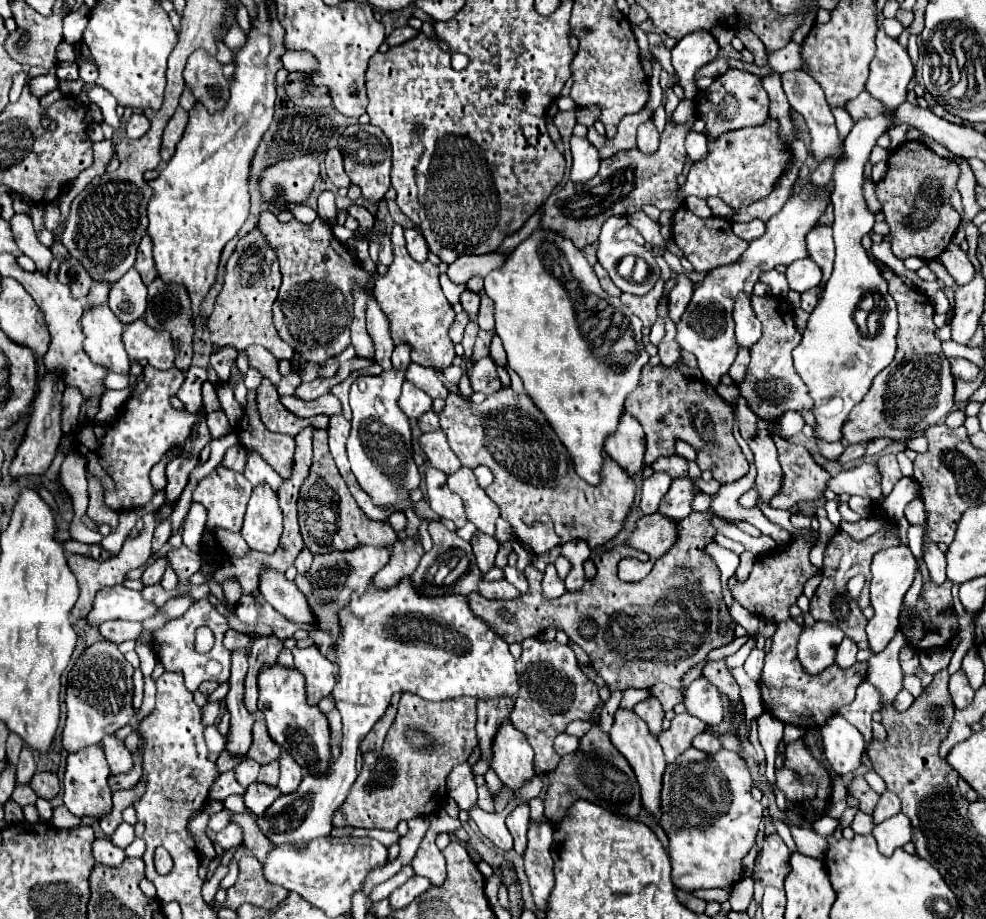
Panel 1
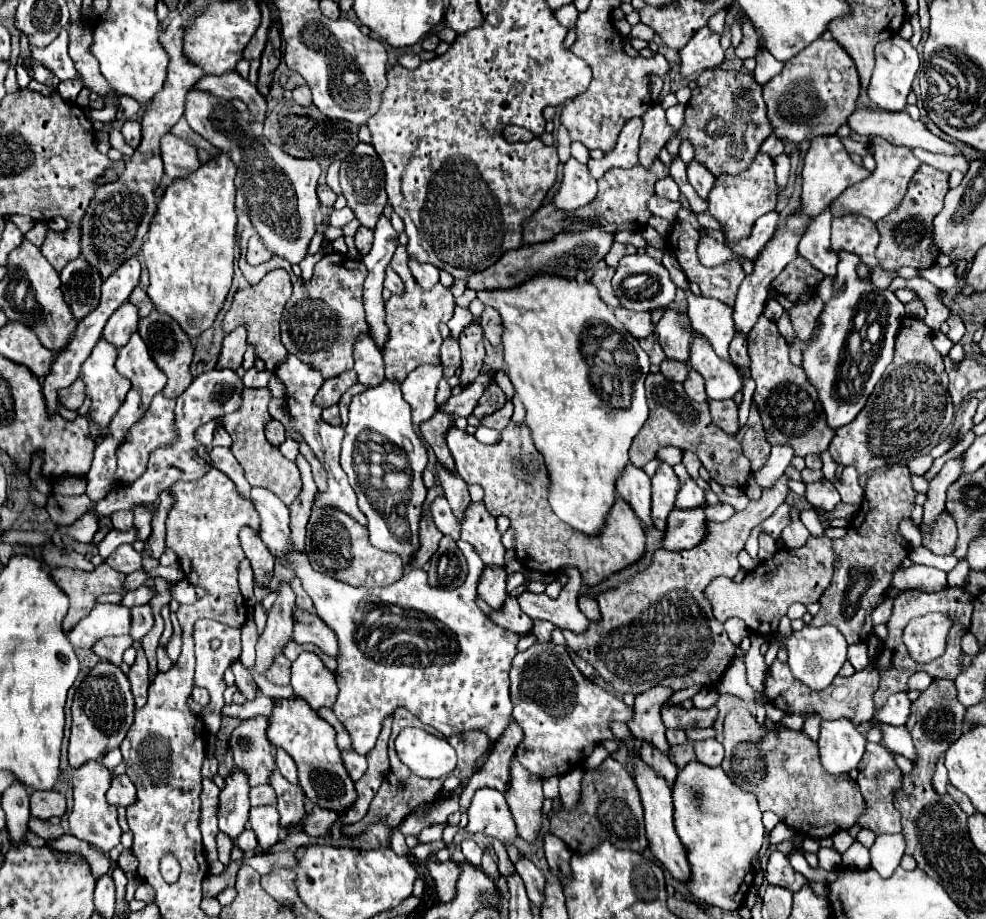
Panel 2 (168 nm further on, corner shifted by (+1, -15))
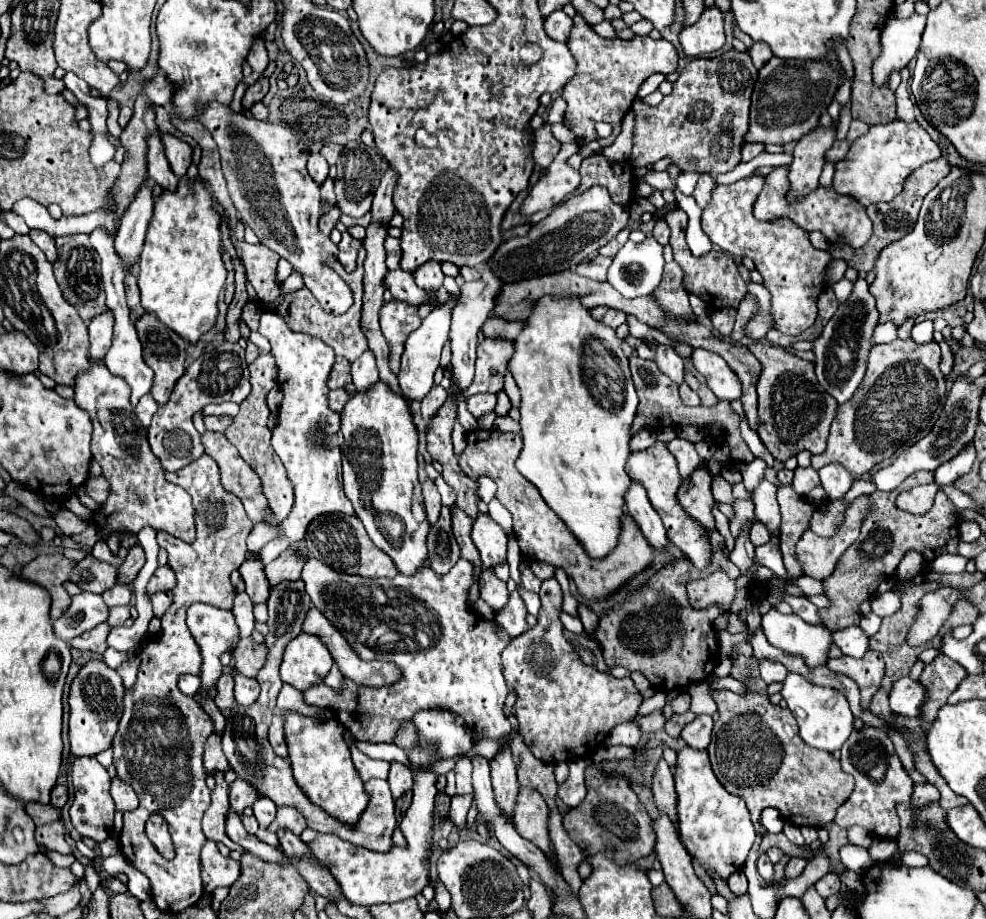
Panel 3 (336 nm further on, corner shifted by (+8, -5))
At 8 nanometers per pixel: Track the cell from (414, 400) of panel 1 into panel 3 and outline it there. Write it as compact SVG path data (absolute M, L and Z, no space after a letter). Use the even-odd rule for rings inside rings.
M444 277L444 289L448 291L450 299L442 305L438 305L424 321L422 325L408 335L406 339L406 345L404 345L404 353L402 353L402 365L400 365L400 373L398 373L398 379L400 379L400 387L402 387L402 393L406 397L410 397L412 401L414 399L422 399L428 389L432 387L432 377L434 377L434 371L438 369L438 361L440 361L440 351L442 347L446 345L448 341L448 331L450 331L450 313L452 309L456 307L456 301L458 301L458 295L460 295L460 287L456 285L456 281L452 277Z

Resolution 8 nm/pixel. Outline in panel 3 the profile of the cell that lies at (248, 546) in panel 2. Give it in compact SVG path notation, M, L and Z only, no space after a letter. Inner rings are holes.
M260 559L256 561L246 561L240 567L242 579L246 583L246 593L250 595L252 603L266 603L268 601L268 593L270 593L270 583L264 575L264 565Z

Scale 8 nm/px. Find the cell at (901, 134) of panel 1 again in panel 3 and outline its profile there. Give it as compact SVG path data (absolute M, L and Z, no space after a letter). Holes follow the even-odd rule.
M896 117L886 125L870 127L866 135L852 143L848 155L836 163L832 185L838 193L856 197L864 207L870 203L892 201L902 191L904 181L914 169L941 157L940 147L930 139L924 127L920 127L916 121L906 123Z

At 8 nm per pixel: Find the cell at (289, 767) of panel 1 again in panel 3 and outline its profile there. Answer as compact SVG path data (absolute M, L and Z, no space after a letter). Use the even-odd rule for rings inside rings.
M282 711L274 715L274 721L272 721L272 725L270 725L270 735L268 735L268 739L270 739L272 747L274 747L274 751L276 751L282 759L288 759L286 741L284 741L284 721L286 721L286 719L284 719L284 713L282 713Z

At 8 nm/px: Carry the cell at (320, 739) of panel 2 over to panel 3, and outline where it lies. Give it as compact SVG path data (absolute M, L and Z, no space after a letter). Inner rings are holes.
M286 713L286 743L296 783L316 807L340 823L354 825L358 823L370 797L364 789L364 781L356 773L348 743L342 735L344 725L336 719L320 723L298 713Z

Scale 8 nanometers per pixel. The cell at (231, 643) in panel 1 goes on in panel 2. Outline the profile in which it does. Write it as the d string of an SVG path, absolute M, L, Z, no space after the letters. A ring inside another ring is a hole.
M235 659L235 661L231 663L231 671L233 671L233 675L235 675L235 683L237 683L239 691L243 691L243 693L245 693L245 697L247 697L249 701L251 701L251 699L255 699L257 685L255 685L255 681L253 681L251 673L247 671L247 667L245 667L239 659Z

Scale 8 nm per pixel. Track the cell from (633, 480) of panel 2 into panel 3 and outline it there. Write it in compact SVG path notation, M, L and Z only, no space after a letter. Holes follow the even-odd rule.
M636 481L632 483L630 493L626 495L626 509L628 509L630 517L636 521L636 525L640 527L640 531L644 533L650 547L654 547L660 553L666 551L670 545L670 539L666 535L664 523L662 523L660 515L654 511L654 507L650 505L644 487Z

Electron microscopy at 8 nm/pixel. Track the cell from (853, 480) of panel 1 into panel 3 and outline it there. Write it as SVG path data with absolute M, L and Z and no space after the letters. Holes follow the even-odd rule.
M796 467L794 469L794 481L792 481L792 487L798 495L808 495L814 487L820 485L820 479L818 479L818 471L812 469L812 467Z

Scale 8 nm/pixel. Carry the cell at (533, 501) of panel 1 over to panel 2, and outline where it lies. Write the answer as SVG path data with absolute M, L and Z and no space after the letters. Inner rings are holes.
M513 423L501 431L501 439L493 445L479 443L473 435L451 427L445 433L447 447L455 459L455 471L467 483L479 483L485 489L485 507L493 517L505 515L515 531L517 561L531 571L553 573L565 565L575 565L583 571L583 583L595 585L607 579L611 573L625 569L637 561L645 551L643 525L635 511L623 499L615 499L609 509L599 535L581 533L549 511L549 471L543 455L537 451L529 427Z

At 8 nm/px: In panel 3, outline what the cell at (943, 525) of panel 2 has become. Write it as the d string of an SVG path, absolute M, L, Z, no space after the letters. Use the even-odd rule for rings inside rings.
M918 471L906 477L906 481L902 481L898 489L888 491L888 493L876 491L870 495L874 501L874 507L872 507L872 513L868 513L866 523L862 525L860 537L840 557L834 573L828 579L824 579L824 595L830 599L832 605L828 609L822 609L820 615L824 619L824 625L830 631L840 631L840 629L860 623L860 603L870 599L876 587L894 575L904 553L918 551L926 561L932 561L944 549L948 549L948 545L950 545L950 551L958 549L960 537L958 537L958 519L954 517L956 507L944 491L938 491L936 503L926 515L912 515L896 507L896 497L902 491L908 491L916 485L933 482L933 474L932 471Z

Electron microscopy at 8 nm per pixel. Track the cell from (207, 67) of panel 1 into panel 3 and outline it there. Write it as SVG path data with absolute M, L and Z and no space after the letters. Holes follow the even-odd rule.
M212 101L212 105L206 105L202 113L196 117L204 127L212 133L214 141L218 143L220 157L222 157L222 171L226 179L226 187L230 193L230 199L242 217L242 221L260 237L260 243L268 249L276 251L282 259L286 259L294 271L298 271L304 279L304 287L312 291L312 295L320 301L322 309L326 309L332 315L342 315L352 305L352 291L350 287L340 279L340 275L328 267L326 263L336 259L338 247L318 229L320 219L320 187L314 183L314 179L308 177L306 171L306 159L310 155L308 147L302 143L302 139L284 125L272 125L268 121L258 121L254 117L246 117L242 113L234 113L230 107L218 105Z

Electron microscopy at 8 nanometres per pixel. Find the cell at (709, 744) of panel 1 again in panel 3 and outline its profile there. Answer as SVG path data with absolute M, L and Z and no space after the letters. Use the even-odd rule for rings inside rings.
M698 715L692 723L688 723L682 729L682 739L694 749L706 749L710 743L710 733L712 733L712 717Z

